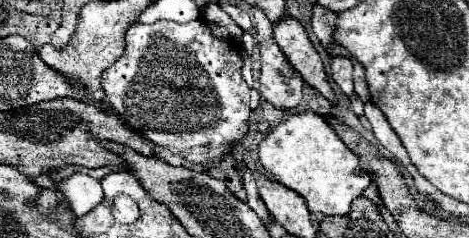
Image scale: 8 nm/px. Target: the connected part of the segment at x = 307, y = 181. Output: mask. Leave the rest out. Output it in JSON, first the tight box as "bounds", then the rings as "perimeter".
{"bounds":[258,111,372,217],"perimeter":[[[314,111],[290,115],[284,123],[272,129],[266,139],[262,139],[258,153],[266,173],[302,195],[308,209],[324,217],[348,215],[352,201],[372,183],[372,177],[360,169],[358,155],[342,143],[330,123]]]}

